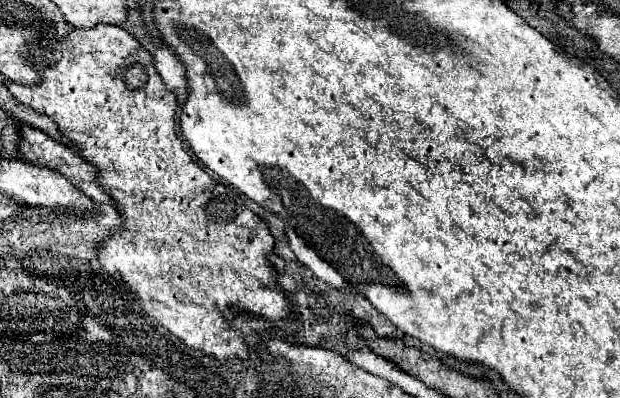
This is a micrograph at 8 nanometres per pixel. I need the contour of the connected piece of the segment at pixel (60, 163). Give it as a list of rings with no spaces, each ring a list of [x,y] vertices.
[[[23,122],[17,124],[19,126],[19,134],[21,134],[21,140],[19,140],[19,154],[21,158],[33,162],[33,164],[39,164],[39,166],[45,166],[49,170],[55,170],[55,172],[61,172],[61,176],[65,176],[75,188],[81,188],[85,192],[85,196],[89,196],[93,202],[105,202],[105,204],[113,204],[113,200],[99,188],[97,180],[95,180],[95,168],[91,164],[87,164],[75,150],[71,150],[69,146],[65,146],[63,142],[59,140],[53,140],[49,138],[45,132],[37,130],[37,128],[31,128]]]

